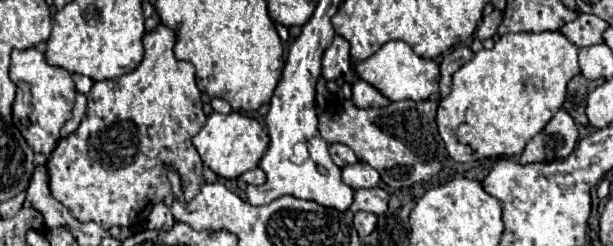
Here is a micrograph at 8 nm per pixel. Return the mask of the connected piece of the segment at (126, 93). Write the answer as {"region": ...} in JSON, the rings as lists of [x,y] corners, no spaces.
{"region":[[[158,24],[154,30],[146,32],[142,42],[144,60],[140,62],[140,66],[120,78],[94,82],[82,124],[72,136],[58,142],[48,160],[52,196],[62,202],[76,220],[96,222],[104,230],[110,230],[112,226],[136,226],[146,222],[152,206],[158,202],[170,206],[174,194],[166,178],[168,168],[180,174],[186,200],[190,200],[198,192],[204,180],[200,154],[192,146],[192,136],[196,136],[206,122],[200,100],[202,94],[196,86],[194,66],[174,56],[176,32],[172,28],[166,28],[164,24]]]}

